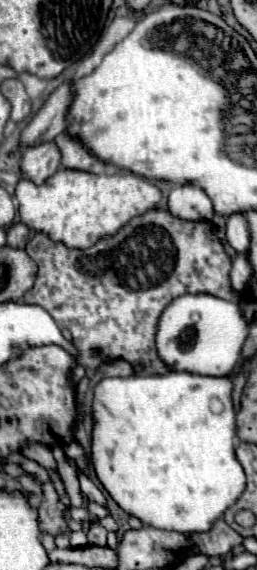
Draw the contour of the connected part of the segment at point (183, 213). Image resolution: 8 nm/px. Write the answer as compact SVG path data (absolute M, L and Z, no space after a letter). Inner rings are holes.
M194 185L174 187L168 197L168 211L186 221L210 221L214 215L212 203L206 193Z

